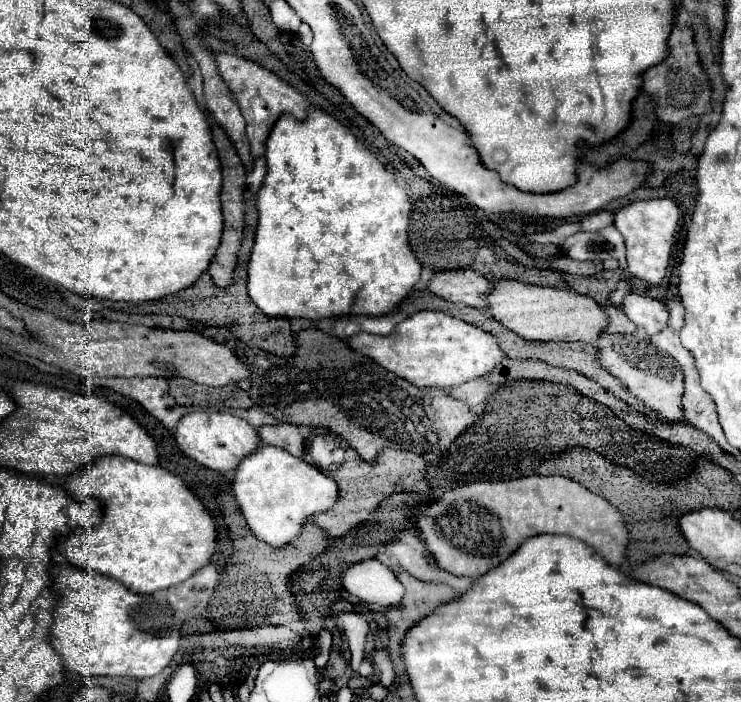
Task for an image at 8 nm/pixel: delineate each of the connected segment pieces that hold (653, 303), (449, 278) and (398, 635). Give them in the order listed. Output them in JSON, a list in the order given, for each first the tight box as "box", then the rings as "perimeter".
[{"box":[626,293,668,335],"perimeter":[[[630,293],[626,297],[626,315],[648,335],[658,333],[668,321],[668,311],[664,301],[638,293]]]},{"box":[428,271,490,309],"perimeter":[[[476,271],[434,273],[428,281],[428,291],[432,291],[434,295],[450,303],[462,303],[476,309],[486,307],[486,301],[482,299],[482,295],[488,289],[490,289],[490,281]]]},{"box":[384,571,458,661],"perimeter":[[[402,571],[396,575],[400,583],[404,585],[406,593],[398,605],[388,607],[384,615],[388,617],[388,645],[386,651],[390,655],[390,661],[396,661],[396,655],[400,653],[400,643],[404,637],[404,631],[410,627],[410,623],[416,623],[416,619],[422,619],[428,615],[438,603],[454,599],[458,593],[454,593],[452,587],[444,583],[428,583],[412,577],[410,573]]]}]

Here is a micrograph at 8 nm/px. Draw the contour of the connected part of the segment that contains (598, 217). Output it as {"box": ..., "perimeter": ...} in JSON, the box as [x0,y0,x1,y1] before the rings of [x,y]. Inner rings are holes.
{"box":[580,211,614,233],"perimeter":[[[600,211],[600,213],[594,213],[594,215],[586,217],[586,219],[582,219],[580,225],[582,225],[582,231],[596,233],[596,231],[600,231],[600,229],[612,225],[612,221],[614,221],[614,215],[612,215],[612,213],[608,213],[608,211]]]}

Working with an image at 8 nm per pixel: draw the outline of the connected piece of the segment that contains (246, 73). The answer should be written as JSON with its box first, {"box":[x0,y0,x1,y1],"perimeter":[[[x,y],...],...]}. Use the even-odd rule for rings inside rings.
{"box":[212,51,310,157],"perimeter":[[[214,51],[212,53],[218,65],[218,73],[222,75],[222,79],[226,81],[228,89],[232,91],[232,95],[236,95],[234,99],[240,105],[240,113],[246,119],[246,133],[248,133],[248,143],[250,143],[250,153],[252,157],[262,157],[264,155],[264,141],[274,125],[274,121],[282,115],[282,113],[290,113],[296,119],[304,119],[306,117],[306,107],[310,105],[292,85],[288,85],[286,81],[282,81],[280,77],[276,77],[272,71],[260,67],[254,61],[248,61],[244,57],[238,55],[230,55],[224,51]]]}

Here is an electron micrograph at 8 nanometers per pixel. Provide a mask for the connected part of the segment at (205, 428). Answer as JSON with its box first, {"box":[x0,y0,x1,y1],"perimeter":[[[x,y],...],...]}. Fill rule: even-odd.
{"box":[174,411,260,473],"perimeter":[[[194,411],[184,415],[174,429],[174,439],[182,449],[182,453],[192,457],[200,465],[220,473],[236,469],[236,463],[240,463],[244,455],[250,455],[254,447],[258,447],[260,443],[256,429],[252,425],[248,425],[240,417],[234,417],[230,413],[220,413],[220,411]]]}

